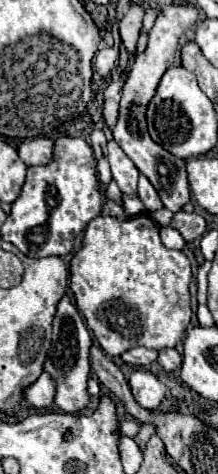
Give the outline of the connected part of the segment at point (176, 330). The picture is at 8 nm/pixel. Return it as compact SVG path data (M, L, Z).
M148 211L118 219L100 215L84 231L80 249L70 261L70 291L100 347L110 357L132 347L176 347L192 321L190 259L176 249L164 249L160 225Z

